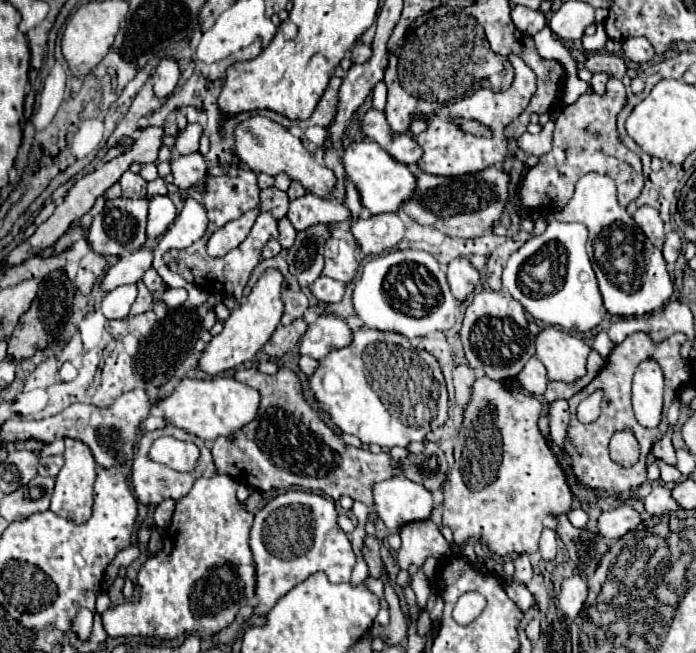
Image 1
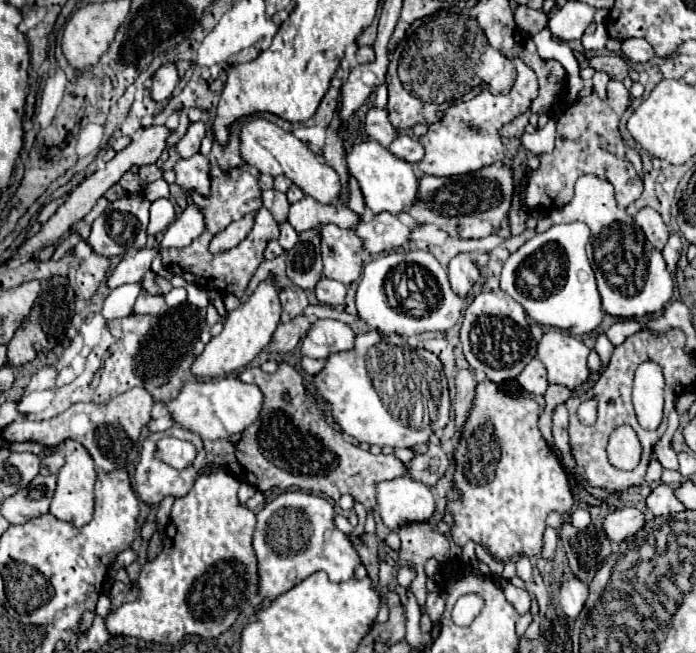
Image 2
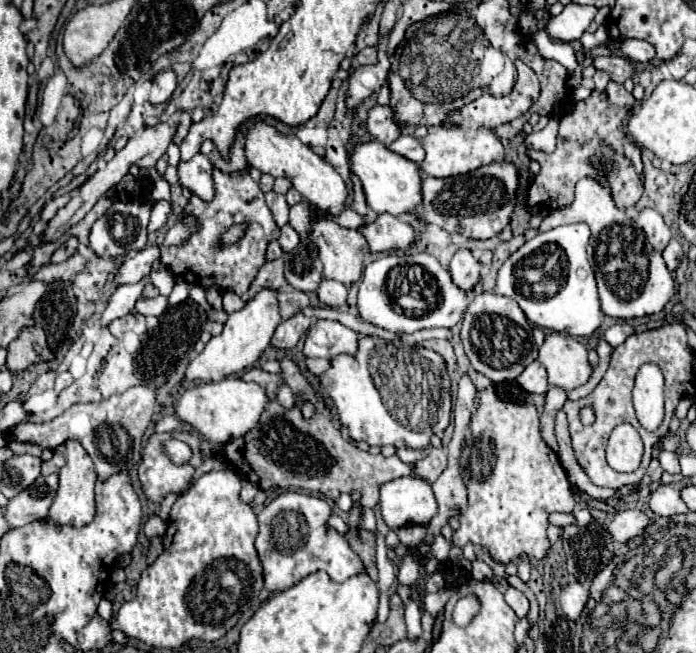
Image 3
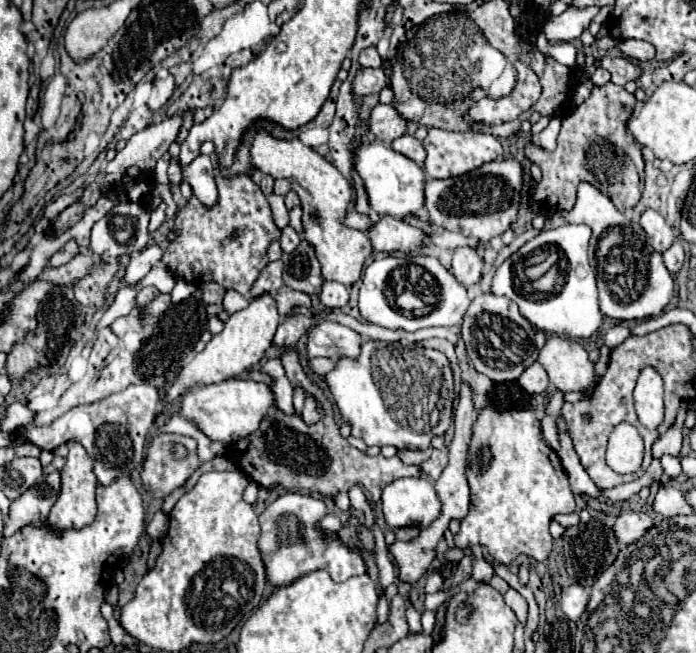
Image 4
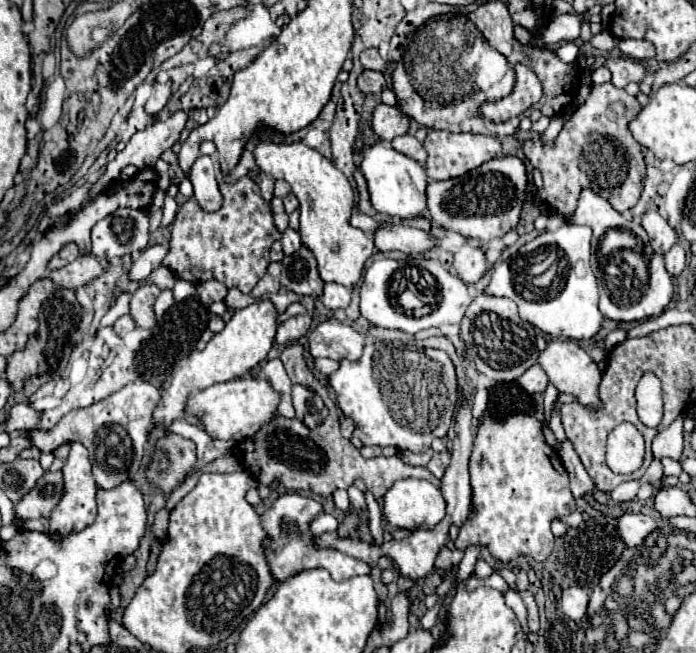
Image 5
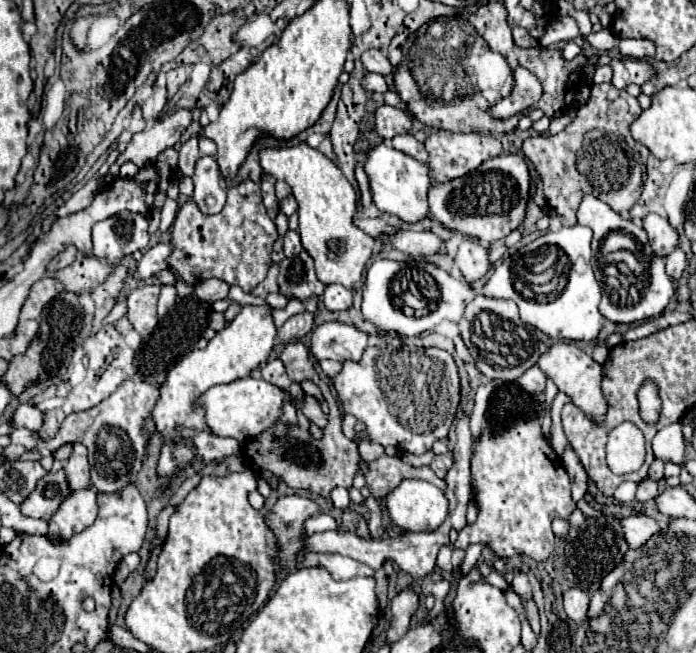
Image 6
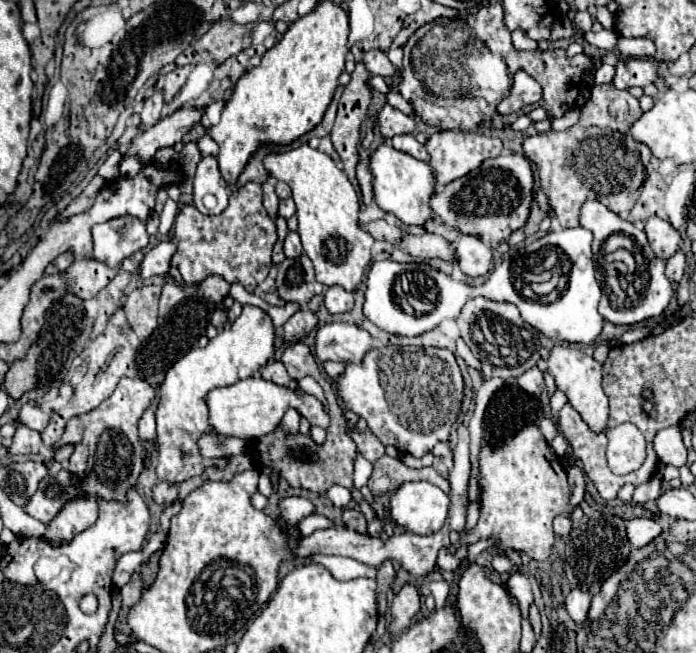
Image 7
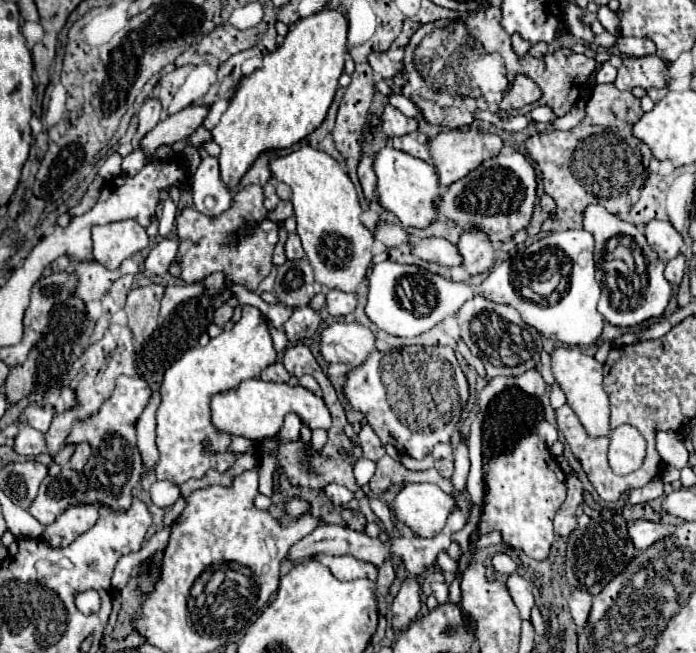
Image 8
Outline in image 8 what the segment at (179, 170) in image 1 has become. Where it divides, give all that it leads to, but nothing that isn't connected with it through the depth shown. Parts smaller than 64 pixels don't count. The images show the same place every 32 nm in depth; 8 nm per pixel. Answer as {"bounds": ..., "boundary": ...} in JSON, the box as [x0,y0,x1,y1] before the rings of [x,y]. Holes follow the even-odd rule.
{"bounds":[192,156,232,216],"boundary":[[[214,156],[202,158],[196,174],[192,176],[192,194],[194,194],[194,206],[198,212],[206,216],[218,216],[226,208],[230,208],[232,194],[230,190],[222,184],[220,180],[220,170],[218,170],[218,160]],[[206,196],[212,196],[216,202],[206,204]]]}

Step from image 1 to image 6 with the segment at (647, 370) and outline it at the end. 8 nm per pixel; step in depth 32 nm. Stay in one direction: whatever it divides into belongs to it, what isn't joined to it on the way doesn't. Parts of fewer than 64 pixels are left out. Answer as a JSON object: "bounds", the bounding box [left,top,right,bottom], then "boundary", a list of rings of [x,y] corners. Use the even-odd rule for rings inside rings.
{"bounds":[638,380,660,424],"boundary":[[[644,380],[638,390],[638,404],[640,404],[640,418],[646,424],[656,424],[660,418],[660,396],[658,386],[654,380]]]}

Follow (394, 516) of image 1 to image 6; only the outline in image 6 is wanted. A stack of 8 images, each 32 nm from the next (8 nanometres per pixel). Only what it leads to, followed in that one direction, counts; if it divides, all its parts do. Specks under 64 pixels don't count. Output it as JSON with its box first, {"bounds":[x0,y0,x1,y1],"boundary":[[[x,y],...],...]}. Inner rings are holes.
{"bounds":[386,480,446,532],"boundary":[[[402,480],[386,496],[390,522],[408,532],[432,532],[442,524],[446,512],[444,492],[424,480]]]}

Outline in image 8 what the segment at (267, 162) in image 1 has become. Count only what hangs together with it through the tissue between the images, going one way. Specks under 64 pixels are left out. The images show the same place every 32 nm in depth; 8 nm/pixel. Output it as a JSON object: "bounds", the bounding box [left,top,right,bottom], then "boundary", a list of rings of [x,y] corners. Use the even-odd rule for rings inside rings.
{"bounds":[268,146,374,292],"boundary":[[[300,146],[286,156],[270,158],[268,166],[276,180],[292,188],[294,216],[298,222],[296,234],[314,268],[316,282],[328,290],[338,288],[342,292],[356,292],[372,262],[374,236],[360,222],[362,208],[346,170],[332,156],[312,146]]]}

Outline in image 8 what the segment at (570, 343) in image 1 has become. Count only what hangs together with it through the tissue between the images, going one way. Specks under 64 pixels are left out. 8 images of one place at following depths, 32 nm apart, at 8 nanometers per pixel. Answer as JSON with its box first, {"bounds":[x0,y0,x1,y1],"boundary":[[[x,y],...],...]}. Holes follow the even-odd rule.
{"bounds":[550,346,610,436],"boundary":[[[572,346],[554,348],[554,352],[550,354],[550,364],[552,364],[552,372],[554,372],[558,386],[564,390],[564,394],[568,398],[570,408],[574,408],[574,412],[578,414],[578,418],[582,420],[582,424],[590,432],[590,436],[608,434],[610,410],[608,410],[608,396],[602,388],[602,364]]]}

